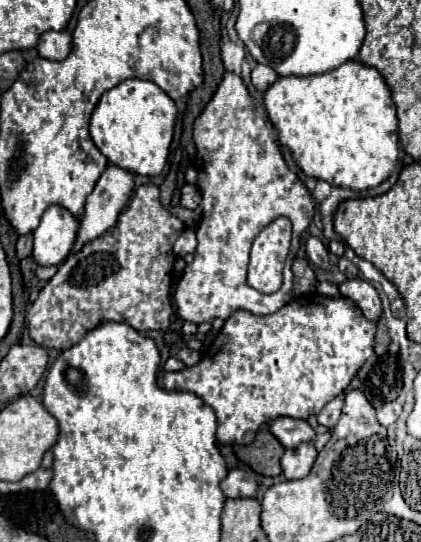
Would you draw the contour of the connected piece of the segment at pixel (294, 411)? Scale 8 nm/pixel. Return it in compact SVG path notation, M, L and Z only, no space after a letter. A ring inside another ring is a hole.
M303 295L297 297L295 301L283 305L279 311L271 313L271 315L251 315L249 311L235 311L235 315L229 315L225 319L223 329L217 333L213 345L207 349L207 353L201 357L201 361L195 367L185 367L183 371L175 371L175 373L165 373L163 383L167 391L189 391L195 393L199 399L203 399L209 407L213 407L215 415L217 415L217 443L219 445L231 445L231 443L239 443L239 445L249 445L253 443L255 433L267 425L271 419L277 417L293 417L293 419L307 419L309 415L317 415L325 403L329 403L333 397L337 397L339 393L343 393L349 385L349 381L355 377L355 373L361 369L361 365L373 355L373 343L375 343L375 329L377 325L369 319L365 319L361 315L361 311L357 309L357 305L347 299L347 297L339 297L339 299L331 299L331 297L323 297L323 295Z

